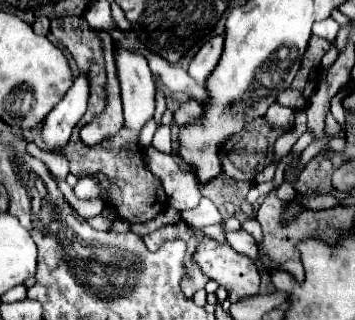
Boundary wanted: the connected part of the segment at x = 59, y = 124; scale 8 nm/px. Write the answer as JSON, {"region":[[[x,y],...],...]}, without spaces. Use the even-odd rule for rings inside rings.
{"region":[[[79,72],[73,86],[67,90],[65,98],[47,114],[43,122],[43,140],[49,150],[63,148],[69,142],[71,130],[87,110],[87,98],[89,78],[85,72]]]}

